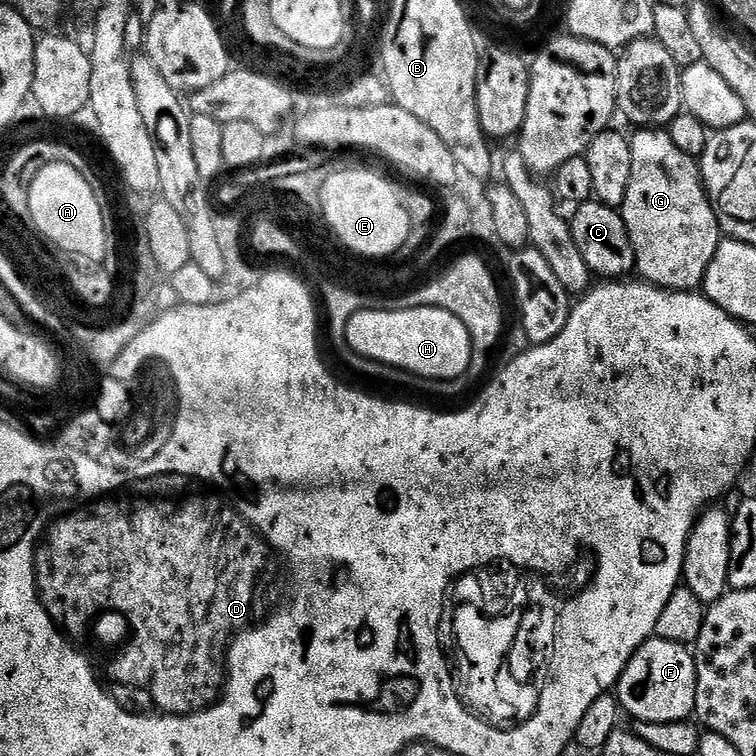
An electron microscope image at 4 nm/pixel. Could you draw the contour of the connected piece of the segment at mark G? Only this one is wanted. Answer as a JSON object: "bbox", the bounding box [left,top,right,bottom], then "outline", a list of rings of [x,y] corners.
{"bbox":[622,131,722,292],"outline":[[[667,131],[633,133],[628,141],[630,176],[622,215],[634,250],[635,271],[640,272],[641,281],[669,292],[699,289],[722,233],[700,181],[697,161],[678,150]]]}

